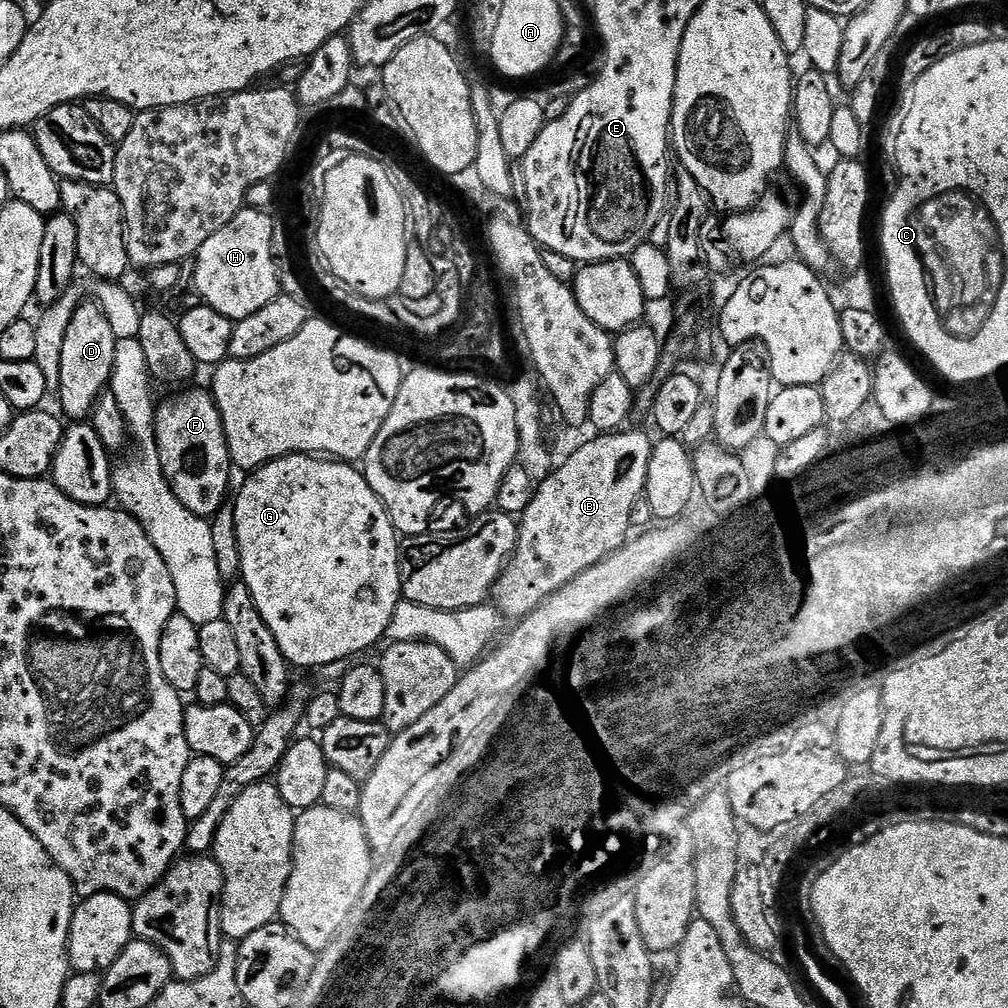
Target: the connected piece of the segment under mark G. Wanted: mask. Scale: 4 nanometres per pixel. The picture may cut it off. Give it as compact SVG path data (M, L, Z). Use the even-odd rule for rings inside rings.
M316 454L283 456L270 461L263 468L257 468L252 476L240 488L240 497L234 501L234 526L238 526L238 550L242 554L240 575L242 583L248 587L254 598L254 606L258 606L258 614L270 626L270 634L274 634L282 654L289 665L317 670L326 663L338 662L339 659L356 658L359 652L372 648L385 639L385 632L394 616L395 607L401 602L400 585L400 552L401 541L398 539L396 527L388 517L384 504L370 490L370 482L366 482L363 471L348 462L335 458L321 458Z

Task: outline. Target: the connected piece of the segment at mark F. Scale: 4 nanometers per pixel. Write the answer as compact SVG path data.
M189 387L180 390L173 400L159 401L156 410L156 441L162 470L172 487L172 493L194 514L211 518L225 507L228 483L234 465L228 455L224 423L211 391Z

